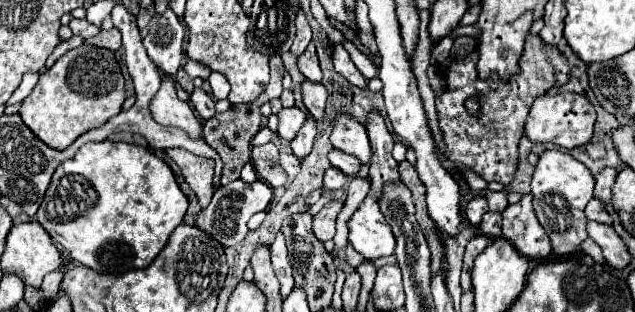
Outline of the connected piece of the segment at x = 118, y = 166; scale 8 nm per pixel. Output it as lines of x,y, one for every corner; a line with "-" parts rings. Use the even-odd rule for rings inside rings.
101,141
85,143
73,159
57,167
35,219
79,265
97,273
127,273
131,269
145,269
153,263
167,245
169,235
183,223
187,207
189,201
165,161
131,143

